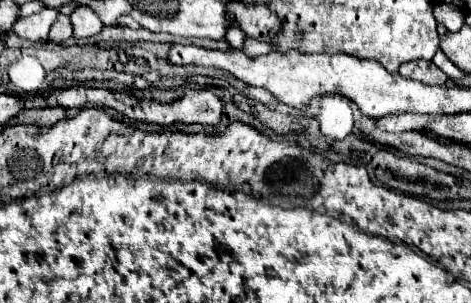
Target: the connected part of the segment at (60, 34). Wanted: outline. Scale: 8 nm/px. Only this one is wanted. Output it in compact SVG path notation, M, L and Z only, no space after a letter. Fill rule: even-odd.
M59 16L57 20L55 20L55 24L51 26L51 32L49 32L49 40L51 42L55 42L55 44L61 44L61 42L65 42L67 38L71 38L71 22L69 22L69 16Z

